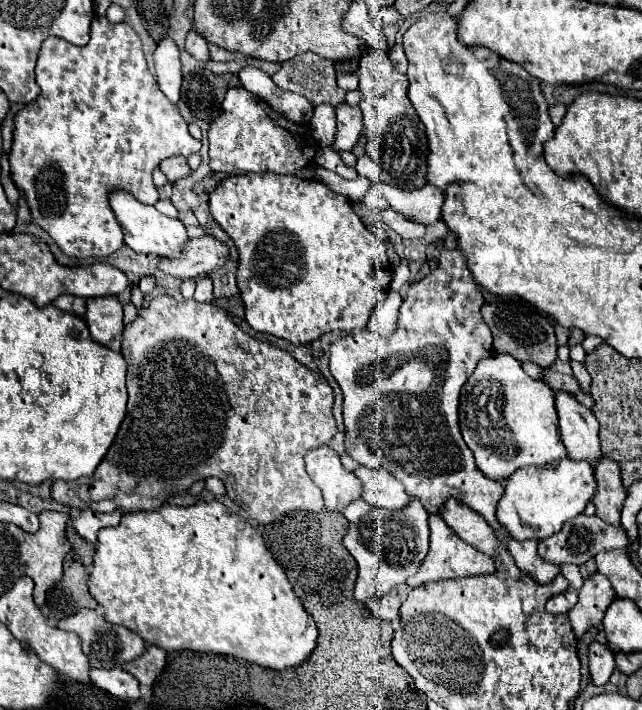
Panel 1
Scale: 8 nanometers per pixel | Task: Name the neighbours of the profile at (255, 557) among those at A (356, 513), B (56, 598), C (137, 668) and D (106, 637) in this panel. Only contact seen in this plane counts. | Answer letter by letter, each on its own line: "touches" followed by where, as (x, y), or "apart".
A: apart
B: touches (90, 593)
C: touches (156, 645)
D: touches (123, 625)

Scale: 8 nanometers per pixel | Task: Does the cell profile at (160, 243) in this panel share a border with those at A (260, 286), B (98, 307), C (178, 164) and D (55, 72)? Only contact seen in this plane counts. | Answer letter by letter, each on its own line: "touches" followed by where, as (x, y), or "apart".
A: apart
B: apart
C: apart
D: touches (115, 213)

